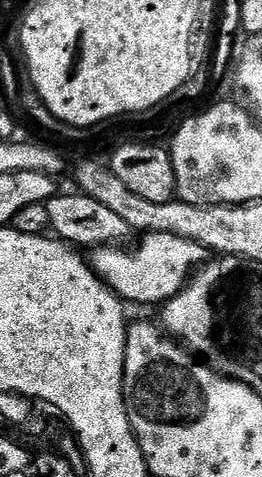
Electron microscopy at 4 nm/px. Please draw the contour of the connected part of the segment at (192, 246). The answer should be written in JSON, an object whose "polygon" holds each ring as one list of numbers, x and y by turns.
{"polygon":[[146,233,139,240,133,249,119,249,116,243,93,248,90,264,100,280,125,302,163,306,165,301,181,293,193,272,205,264,206,250,197,241,169,233]]}

